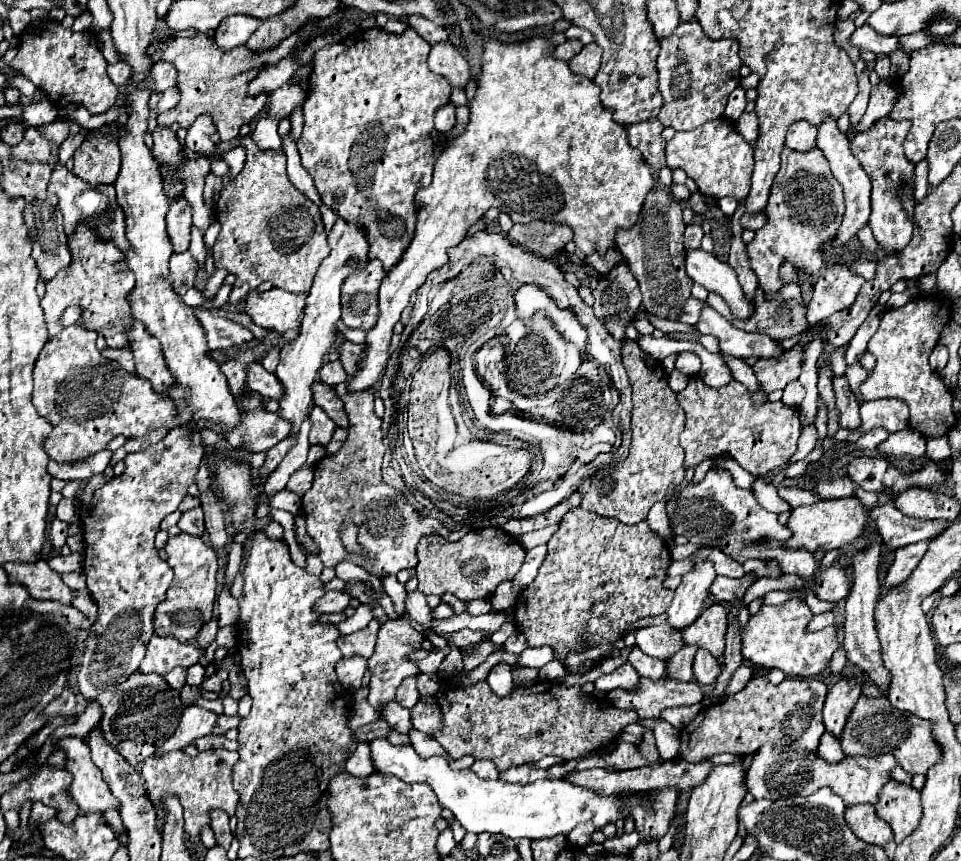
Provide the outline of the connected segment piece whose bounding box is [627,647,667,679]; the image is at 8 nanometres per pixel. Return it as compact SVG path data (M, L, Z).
M633 647L627 661L635 667L635 671L641 675L641 677L649 677L649 679L661 679L667 671L665 667L665 661L661 659L653 659L649 655L645 655L641 649Z

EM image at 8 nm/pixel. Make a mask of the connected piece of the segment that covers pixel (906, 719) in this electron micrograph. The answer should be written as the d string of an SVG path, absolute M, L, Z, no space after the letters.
M859 697L841 733L841 747L845 755L865 753L873 757L881 753L891 753L909 775L927 773L927 769L937 763L937 757L941 757L941 751L933 741L933 733L929 733L929 721L909 717L909 713L897 713L897 709L889 705L887 697Z

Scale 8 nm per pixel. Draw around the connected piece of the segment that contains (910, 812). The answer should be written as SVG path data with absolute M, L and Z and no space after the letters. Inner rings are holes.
M889 781L875 803L875 813L889 823L893 829L895 841L901 843L907 835L911 835L921 821L921 797L919 791L911 785L903 785L897 781Z

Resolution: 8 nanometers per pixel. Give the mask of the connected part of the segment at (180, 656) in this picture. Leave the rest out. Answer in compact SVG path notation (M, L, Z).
M153 635L149 641L149 651L145 655L145 661L141 663L143 673L157 673L165 675L173 667L185 667L189 669L195 663L201 663L205 659L205 649L197 647L195 643L179 643L173 637L157 637Z

